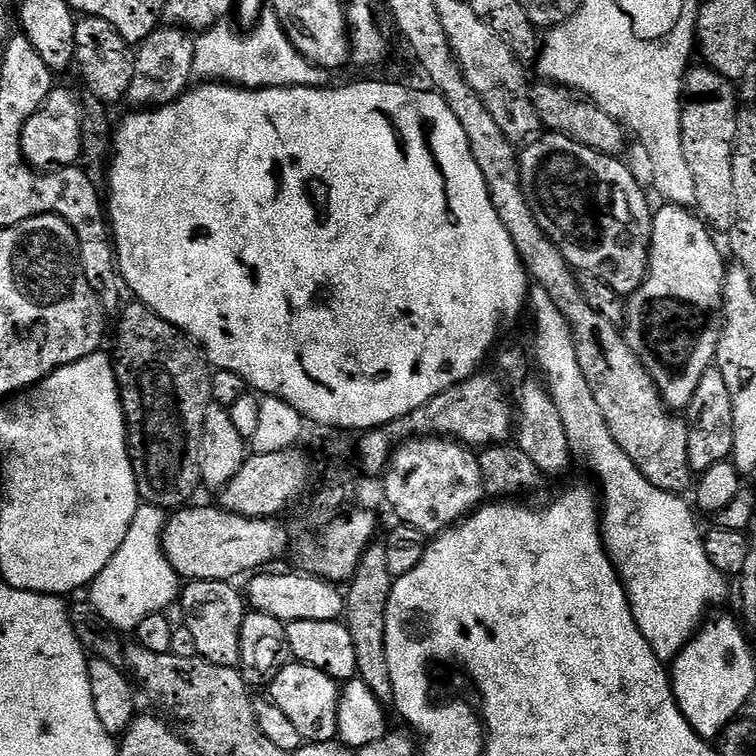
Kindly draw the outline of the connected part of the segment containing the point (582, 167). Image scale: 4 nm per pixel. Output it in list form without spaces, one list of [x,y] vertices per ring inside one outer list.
[[[547,135],[533,139],[527,145],[529,148],[519,153],[519,157],[525,177],[530,178],[531,195],[539,211],[546,217],[556,244],[573,268],[581,273],[589,272],[602,283],[609,284],[614,291],[631,297],[648,277],[654,204],[648,201],[643,186],[636,181],[635,174],[623,164],[623,159],[602,154],[590,146],[579,144],[577,140],[571,140],[569,136]]]

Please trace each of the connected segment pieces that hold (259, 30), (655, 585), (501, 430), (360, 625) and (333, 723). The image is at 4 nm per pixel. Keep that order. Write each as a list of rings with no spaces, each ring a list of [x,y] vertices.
[[[261,15],[255,26],[244,30],[248,32],[239,32],[238,29],[231,28],[231,23],[228,22],[201,31],[194,54],[196,76],[208,82],[223,82],[242,88],[329,87],[333,83],[333,73],[312,63],[303,51],[296,49],[295,42],[280,25],[279,15],[268,15]]]
[[[533,291],[530,300],[533,305],[536,303],[536,360],[540,363],[541,370],[548,375],[546,387],[552,393],[552,401],[556,403],[562,414],[562,422],[566,426],[568,437],[573,442],[578,441],[579,447],[580,444],[584,447],[584,452],[596,470],[601,486],[604,487],[604,496],[602,492],[604,546],[608,549],[612,565],[616,567],[620,581],[628,592],[628,601],[632,603],[632,613],[638,622],[638,630],[642,630],[642,634],[650,642],[657,661],[675,661],[709,619],[708,611],[727,598],[729,577],[716,567],[712,557],[708,555],[706,536],[703,531],[700,533],[700,524],[696,521],[697,513],[693,505],[689,501],[688,505],[683,495],[667,492],[656,486],[654,482],[650,482],[639,465],[618,442],[602,405],[584,377],[584,371],[578,362],[576,338],[572,334],[571,322],[565,318],[562,310],[547,292]]]
[[[474,375],[438,394],[430,402],[426,402],[426,406],[418,406],[418,410],[394,422],[383,424],[378,430],[382,465],[390,465],[399,449],[409,440],[422,436],[443,436],[480,450],[493,444],[509,443],[514,436],[513,397],[494,377],[484,375]]]
[[[376,542],[364,553],[359,570],[346,588],[346,623],[358,654],[358,676],[381,698],[392,695],[392,663],[388,657],[388,614],[392,607],[393,583],[394,577],[388,565],[388,549],[383,543]]]
[[[290,662],[270,685],[279,711],[290,719],[307,743],[326,742],[339,737],[339,710],[342,688],[335,677],[309,664]]]

